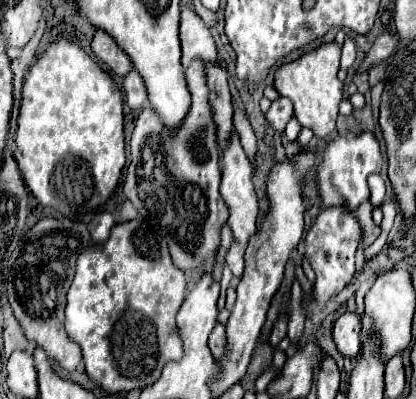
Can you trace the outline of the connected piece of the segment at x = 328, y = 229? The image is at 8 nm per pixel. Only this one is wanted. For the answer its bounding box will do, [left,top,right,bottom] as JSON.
[305,208,361,306]

